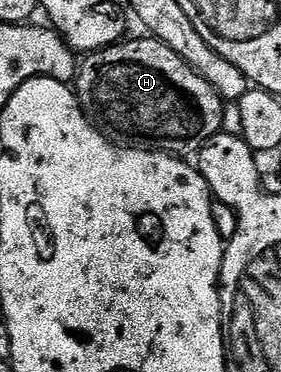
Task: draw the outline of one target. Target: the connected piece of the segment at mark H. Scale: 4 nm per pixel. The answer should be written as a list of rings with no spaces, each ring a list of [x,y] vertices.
[[[151,36],[133,42],[121,40],[105,50],[95,51],[79,63],[74,79],[74,93],[89,122],[117,144],[159,150],[177,156],[195,155],[214,135],[221,133],[226,103],[207,80],[174,48]]]

